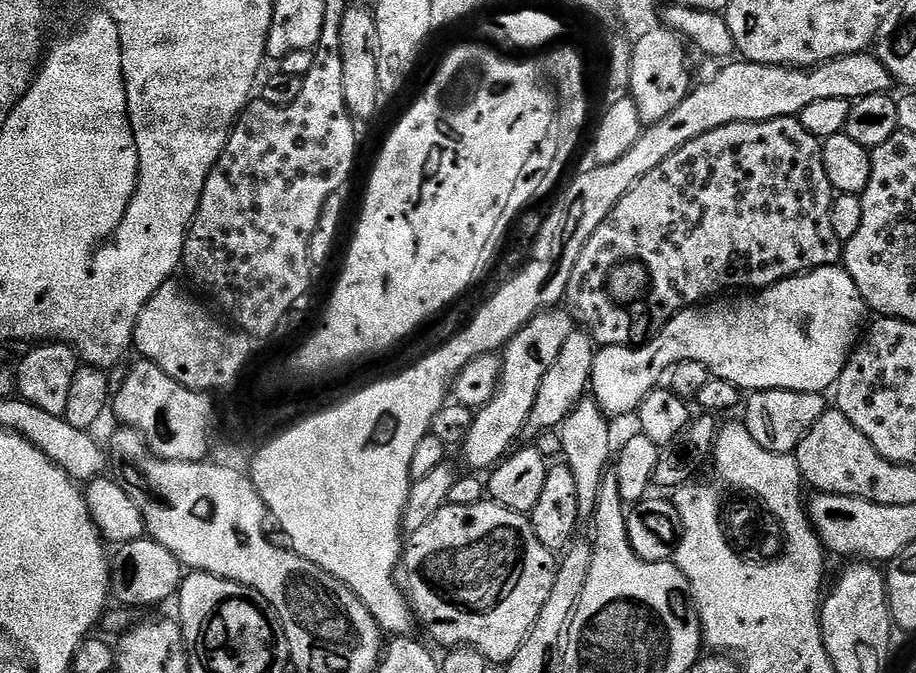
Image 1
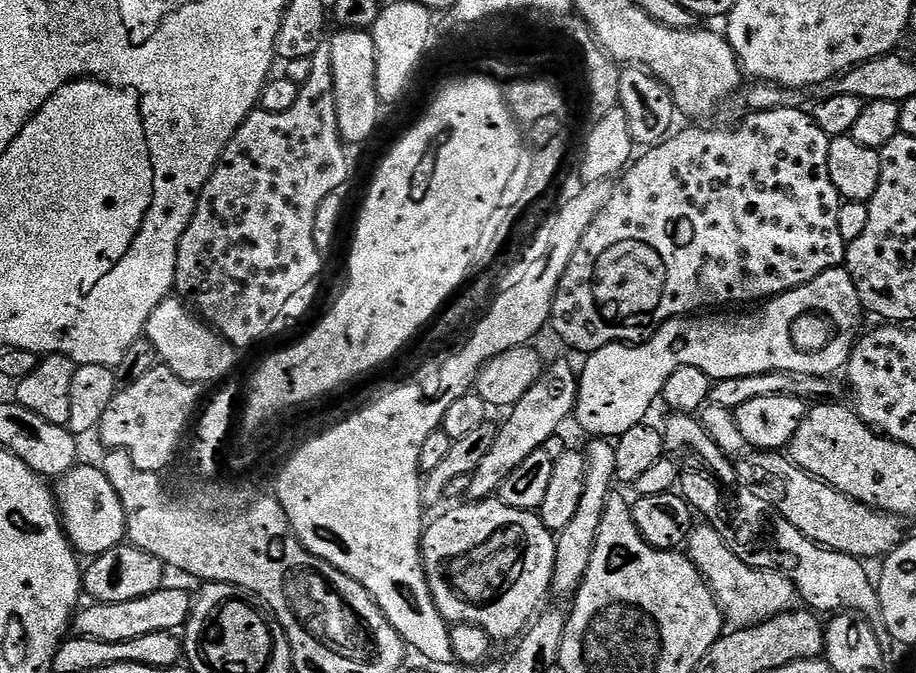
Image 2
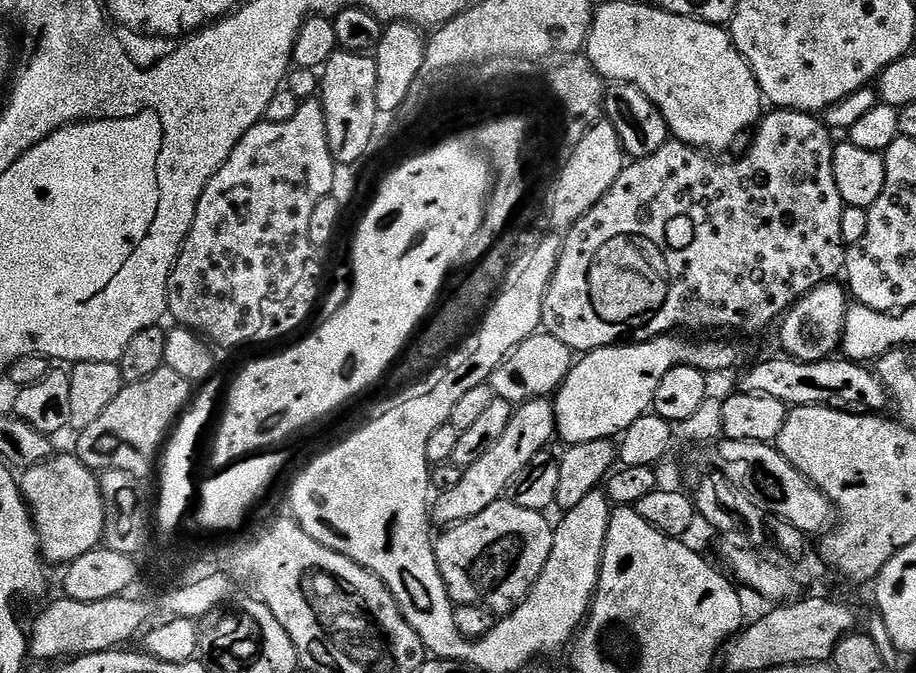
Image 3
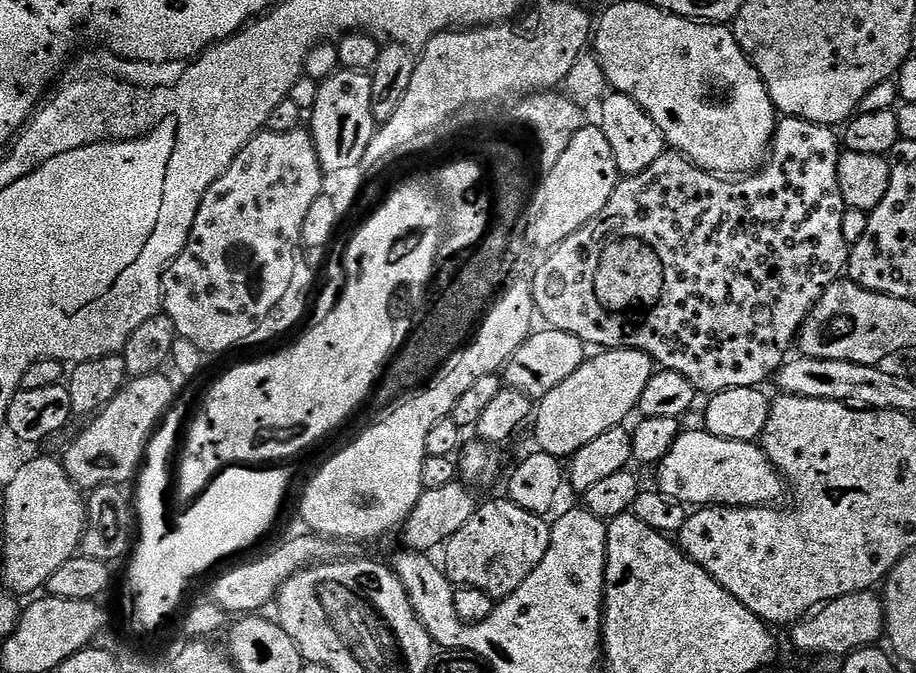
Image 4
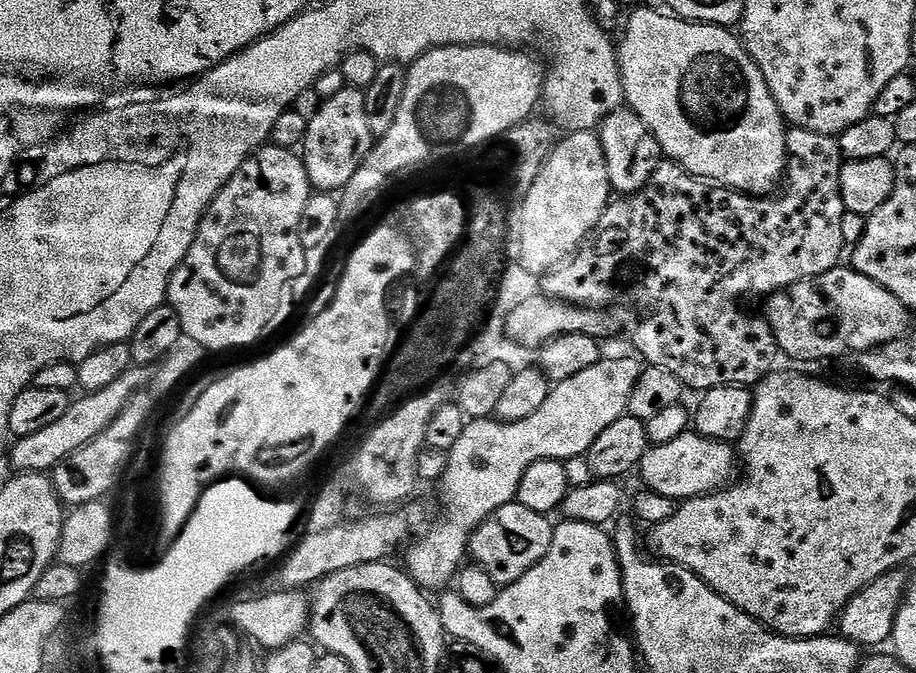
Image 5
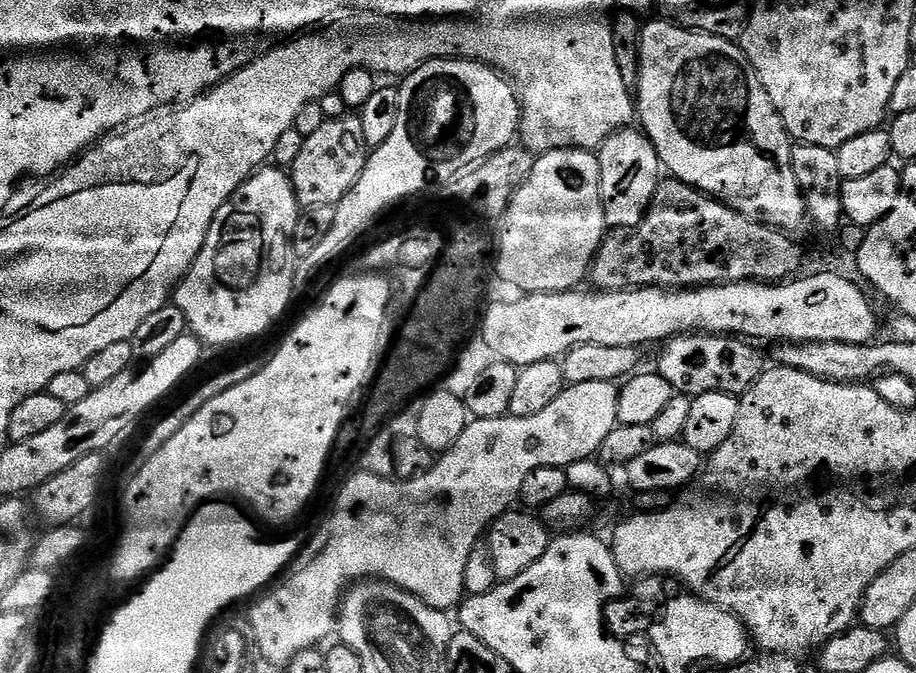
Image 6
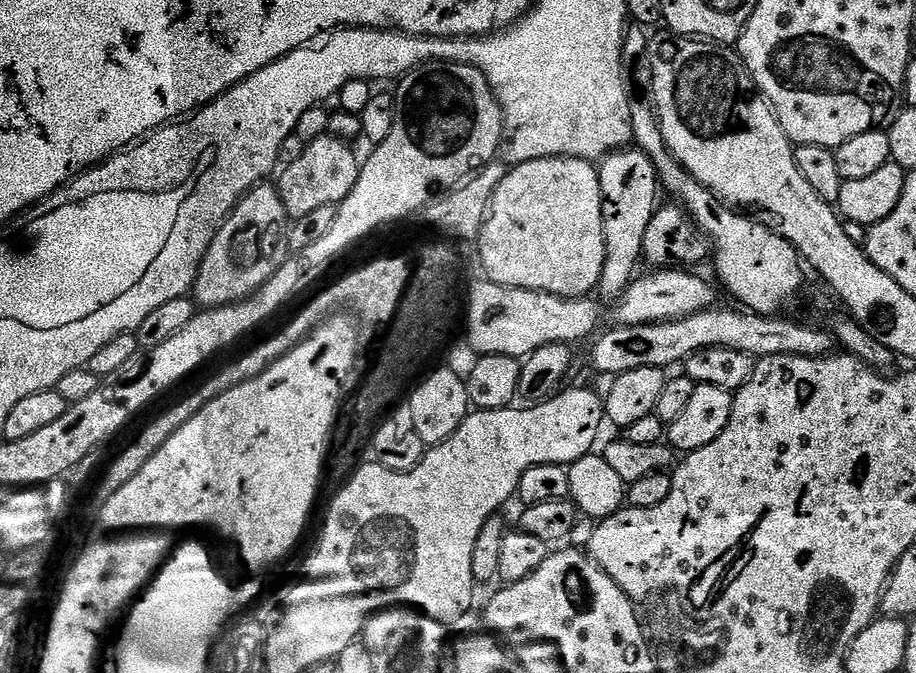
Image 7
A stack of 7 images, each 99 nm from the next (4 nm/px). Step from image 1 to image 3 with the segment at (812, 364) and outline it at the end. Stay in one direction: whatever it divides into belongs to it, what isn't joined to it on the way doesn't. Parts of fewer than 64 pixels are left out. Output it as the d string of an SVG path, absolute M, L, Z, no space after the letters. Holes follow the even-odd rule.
M840 282L819 284L812 292L808 292L797 304L793 304L779 321L780 344L788 351L785 353L793 360L829 359L835 353L832 351L837 351L840 348L840 338L844 333L844 323L846 322L849 303L849 293L846 291L845 285ZM680 334L659 336L641 344L618 344L614 348L596 348L593 352L585 352L573 363L564 383L560 385L554 396L555 431L565 445L594 442L619 437L627 428L634 426L638 418L652 408L654 390L658 390L662 378L670 374L674 366L694 366L699 372L713 374L724 372L736 364L736 348L727 344L724 338L685 338Z

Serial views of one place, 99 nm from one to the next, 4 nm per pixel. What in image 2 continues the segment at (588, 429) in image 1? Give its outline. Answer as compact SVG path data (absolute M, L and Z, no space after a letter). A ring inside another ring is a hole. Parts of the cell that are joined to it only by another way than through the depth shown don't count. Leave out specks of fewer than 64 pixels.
M592 438L587 441L586 455L586 490L582 490L582 499L573 520L566 525L566 530L558 533L556 541L556 565L552 579L552 592L555 595L575 597L580 589L582 578L586 574L586 566L590 566L590 554L594 554L594 542L598 538L598 526L602 526L602 514L606 514L608 497L613 495L616 467L614 466L615 443L604 438Z

